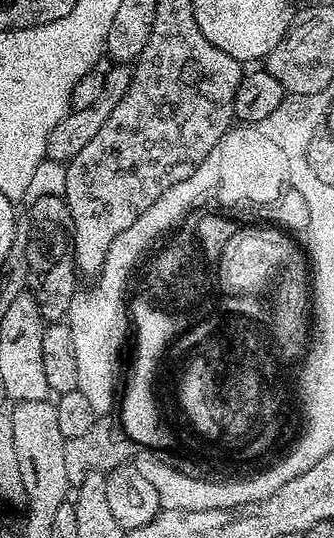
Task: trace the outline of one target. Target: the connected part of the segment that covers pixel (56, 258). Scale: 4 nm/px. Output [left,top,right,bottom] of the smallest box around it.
[27,194,77,324]

